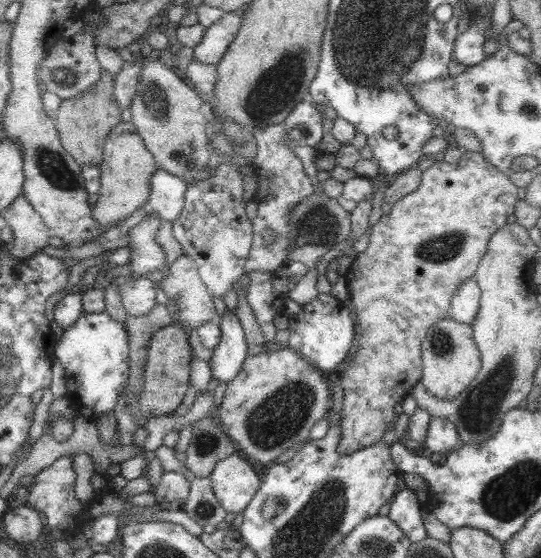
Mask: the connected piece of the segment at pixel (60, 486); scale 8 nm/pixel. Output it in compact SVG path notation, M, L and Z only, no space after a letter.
M64 454L52 466L43 468L43 471L35 476L34 482L29 485L25 496L27 506L33 508L43 517L46 531L60 529L63 525L63 539L66 541L73 538L74 534L83 531L83 525L86 524L85 521L87 520L85 512L90 511L91 507L99 502L103 495L115 493L109 486L112 478L104 475L105 486L103 486L101 495L95 494L94 498L85 505L77 500L75 495L75 478L77 478L77 475L73 468L73 456L73 454Z

